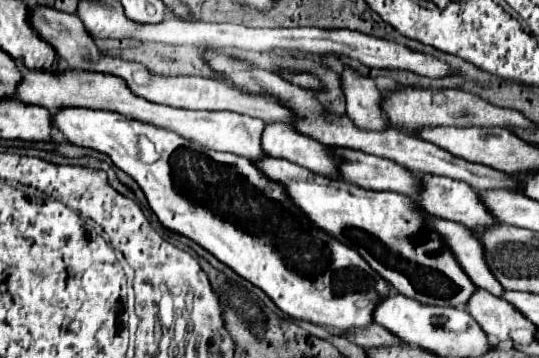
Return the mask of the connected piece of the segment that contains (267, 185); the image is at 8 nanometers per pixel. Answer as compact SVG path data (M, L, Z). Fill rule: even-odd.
M61 108L53 116L53 122L71 144L93 148L97 152L107 154L117 168L129 174L141 186L151 210L157 214L159 222L167 230L197 242L201 248L211 252L219 262L229 266L235 274L239 274L253 286L261 288L285 314L297 320L307 320L317 326L349 330L371 324L373 308L377 306L377 302L381 302L381 298L389 294L389 284L375 270L371 270L371 266L365 264L365 260L355 250L327 236L325 232L309 226L307 218L301 212L297 212L297 208L289 202L283 186L265 178L247 158L209 150L175 132L151 124L141 124L137 120L129 120L111 110ZM139 136L147 136L155 144L159 154L157 162L141 162Z

